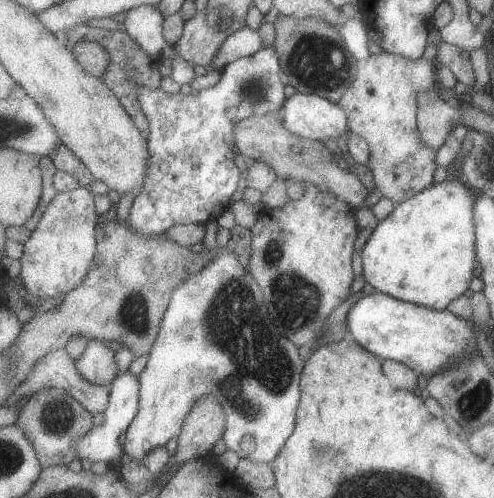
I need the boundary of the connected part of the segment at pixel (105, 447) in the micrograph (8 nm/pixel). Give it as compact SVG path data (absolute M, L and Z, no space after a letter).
M129 370L117 374L110 386L110 396L108 408L104 412L104 422L101 425L94 425L92 430L84 438L77 440L77 451L81 460L102 461L112 463L116 458L124 457L124 443L120 438L132 424L134 417L140 410L140 376L132 374Z

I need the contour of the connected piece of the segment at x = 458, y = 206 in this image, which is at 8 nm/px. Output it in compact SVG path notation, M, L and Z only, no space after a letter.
M449 173L443 182L432 183L412 198L395 204L387 218L373 228L361 250L365 281L398 300L446 309L474 280L476 201L476 192L460 176Z

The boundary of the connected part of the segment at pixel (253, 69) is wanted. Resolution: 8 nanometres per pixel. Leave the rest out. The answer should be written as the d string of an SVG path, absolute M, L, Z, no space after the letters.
M273 47L262 48L227 64L220 74L220 80L214 86L188 95L180 91L169 93L161 87L151 89L144 85L137 90L138 102L141 102L141 109L149 119L149 131L145 136L149 145L149 162L144 184L135 196L127 220L133 229L143 235L162 235L174 225L204 225L224 214L230 208L230 198L238 188L241 176L240 169L234 163L238 153L235 146L238 121L278 113L286 102L286 82Z

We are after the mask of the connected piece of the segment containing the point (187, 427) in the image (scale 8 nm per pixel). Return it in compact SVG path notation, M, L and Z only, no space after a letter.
M212 395L200 397L186 415L177 438L177 457L166 482L178 465L193 458L208 458L214 444L224 438L227 422L219 400Z

